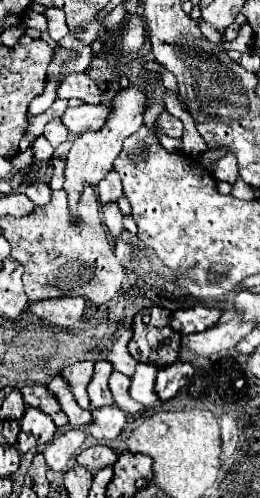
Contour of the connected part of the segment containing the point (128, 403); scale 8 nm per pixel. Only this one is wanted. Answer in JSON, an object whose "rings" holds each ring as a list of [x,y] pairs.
{"rings":[[[113,370],[111,372],[111,378],[109,378],[109,390],[113,392],[113,398],[115,398],[115,404],[129,412],[129,414],[137,414],[137,412],[143,412],[143,404],[137,404],[131,396],[129,396],[129,376]]]}

